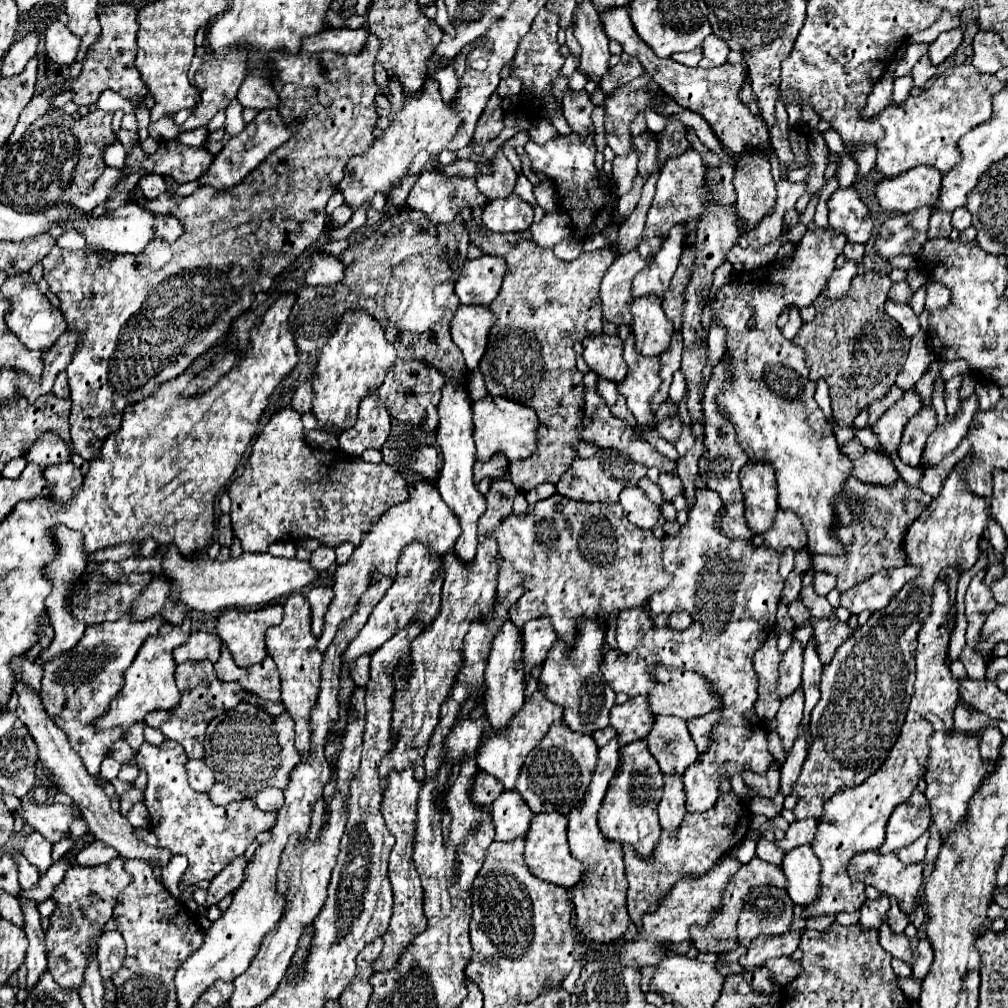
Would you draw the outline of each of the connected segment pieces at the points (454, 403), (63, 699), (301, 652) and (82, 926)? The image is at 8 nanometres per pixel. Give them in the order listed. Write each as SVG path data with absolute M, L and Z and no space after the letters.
M452 384L444 386L444 398L440 400L440 424L436 430L438 444L444 454L444 464L438 476L438 490L444 498L444 502L454 510L454 514L460 518L462 534L454 544L454 554L464 562L472 562L476 554L476 544L478 544L478 518L486 512L486 498L476 490L476 484L472 480L472 466L476 462L474 454L474 438L472 438L472 402L468 398L466 388L454 388Z
M128 616L116 622L92 624L86 628L80 644L44 664L40 686L44 710L48 712L52 722L66 732L74 752L78 752L90 776L96 776L100 772L100 762L108 756L110 746L122 738L122 730L114 728L108 732L96 732L88 730L88 726L92 726L94 720L102 718L108 712L110 700L124 686L124 670L132 664L142 642L148 636L156 634L162 624L164 620L146 620L144 624L136 624L134 620L128 620Z
M290 594L284 602L284 618L278 626L268 628L266 632L266 650L274 658L280 680L282 680L282 702L286 712L296 724L296 748L304 760L308 760L310 748L310 710L316 704L320 690L320 664L322 654L316 648L316 638L310 632L310 604L302 594Z
M118 856L110 864L96 868L80 868L74 864L66 870L64 880L52 894L52 898L58 902L58 908L50 916L50 928L46 932L46 958L54 980L64 990L80 988L88 958L94 954L94 950L88 948L88 940L102 934L104 922L108 922L112 916L116 896L132 882L132 876L124 870L124 862L126 860Z

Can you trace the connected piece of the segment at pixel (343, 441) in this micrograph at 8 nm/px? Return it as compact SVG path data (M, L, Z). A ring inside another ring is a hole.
M378 394L366 396L360 404L358 422L348 432L338 436L340 450L348 456L360 458L366 448L380 450L390 434L390 416L384 406L376 404Z

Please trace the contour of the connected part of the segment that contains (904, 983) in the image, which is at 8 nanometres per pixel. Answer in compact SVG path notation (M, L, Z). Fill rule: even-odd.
M899 977L898 986L902 988L902 992L904 992L904 996L908 996L908 1000L912 1000L912 1002L916 1002L920 996L920 982L916 982L916 980L910 980L908 982L908 978Z

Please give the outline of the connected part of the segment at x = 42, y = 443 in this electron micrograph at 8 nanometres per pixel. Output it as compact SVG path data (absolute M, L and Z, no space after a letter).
M46 432L32 444L32 448L26 454L26 460L36 460L36 464L48 464L56 466L62 464L64 460L70 460L70 448L56 436L54 432Z

